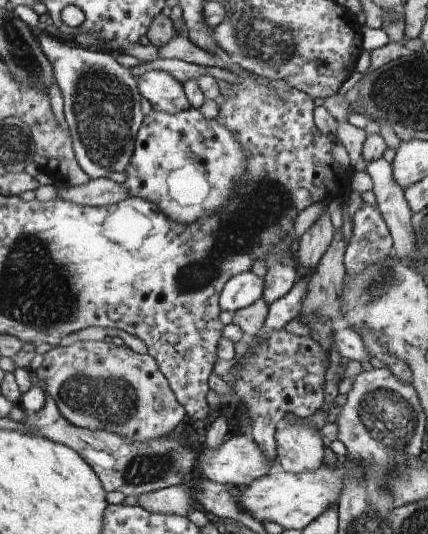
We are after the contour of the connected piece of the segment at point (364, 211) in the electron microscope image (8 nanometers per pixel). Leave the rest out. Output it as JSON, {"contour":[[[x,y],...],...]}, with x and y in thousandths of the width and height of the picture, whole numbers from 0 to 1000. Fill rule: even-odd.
{"contour":[[[848,380],[822,408],[822,442],[804,474],[808,511],[841,511],[867,493],[918,472],[904,419],[883,388]]]}

